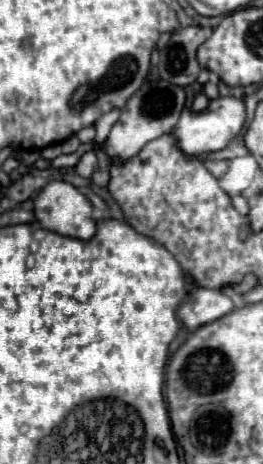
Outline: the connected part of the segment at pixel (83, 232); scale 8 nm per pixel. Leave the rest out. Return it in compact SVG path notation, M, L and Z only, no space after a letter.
M57 180L57 182L49 182L37 196L35 196L35 216L39 226L63 234L63 236L71 236L71 238L79 238L79 240L91 240L97 232L97 218L93 216L93 204L89 202L89 198L79 192L73 184Z

